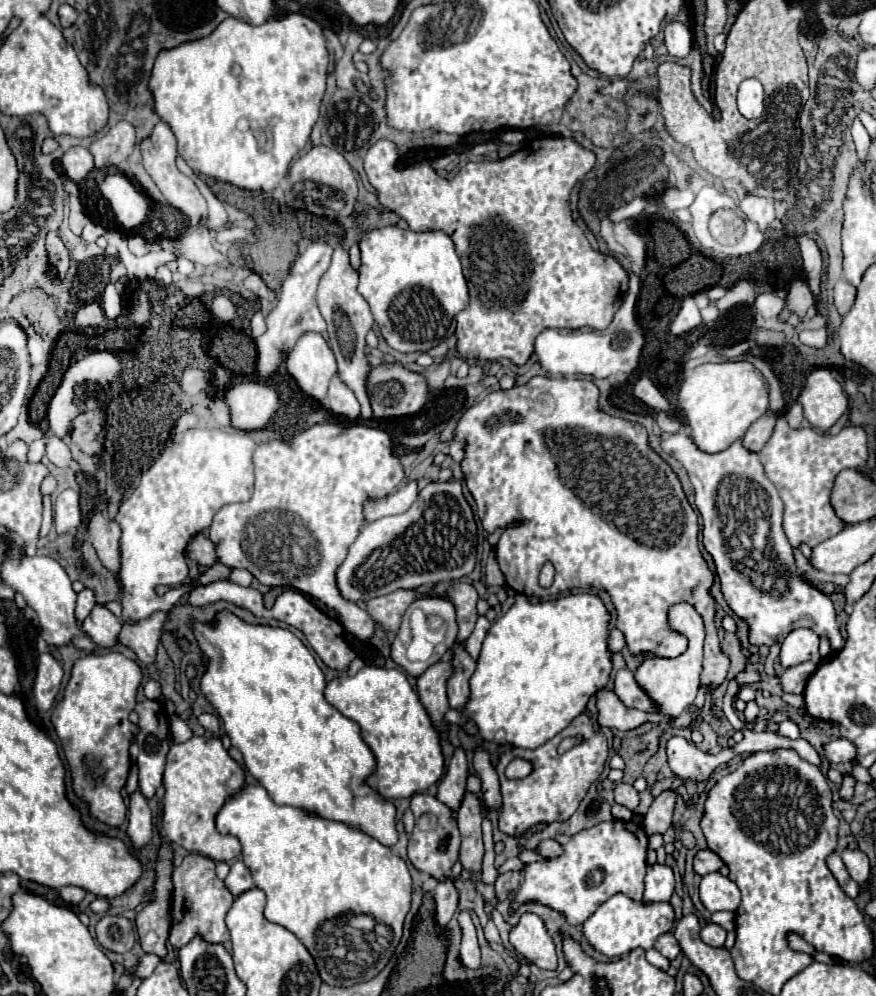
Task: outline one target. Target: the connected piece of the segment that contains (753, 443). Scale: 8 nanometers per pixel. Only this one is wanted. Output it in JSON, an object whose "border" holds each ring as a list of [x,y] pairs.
{"border":[[[766,412],[762,418],[758,418],[744,434],[742,438],[742,446],[750,452],[760,452],[764,448],[764,444],[768,442],[768,438],[772,436],[772,430],[776,426],[776,416],[774,412]]]}

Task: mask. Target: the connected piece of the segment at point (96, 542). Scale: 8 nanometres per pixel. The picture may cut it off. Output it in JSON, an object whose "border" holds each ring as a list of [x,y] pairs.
{"border":[[[94,510],[88,522],[88,538],[96,548],[102,564],[118,574],[120,568],[120,526],[102,510]]]}

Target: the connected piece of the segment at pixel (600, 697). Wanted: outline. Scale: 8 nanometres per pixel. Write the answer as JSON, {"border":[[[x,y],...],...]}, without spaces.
{"border":[[[600,688],[596,692],[596,706],[598,706],[598,726],[600,728],[620,728],[620,730],[632,730],[644,722],[655,724],[666,723],[666,718],[648,712],[640,712],[640,710],[632,710],[626,708],[618,696],[608,690],[608,688]]]}

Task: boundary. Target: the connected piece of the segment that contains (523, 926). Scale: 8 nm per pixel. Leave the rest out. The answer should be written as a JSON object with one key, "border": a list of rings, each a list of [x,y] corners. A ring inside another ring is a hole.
{"border":[[[524,914],[520,924],[512,928],[510,942],[520,956],[542,970],[556,970],[558,956],[552,938],[536,914]]]}

